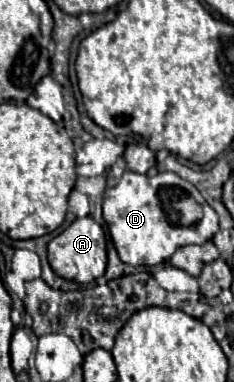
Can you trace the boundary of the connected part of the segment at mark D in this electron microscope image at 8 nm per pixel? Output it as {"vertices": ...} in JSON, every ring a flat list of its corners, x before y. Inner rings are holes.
{"vertices":[[126,171,120,183,112,189,106,189,102,213,108,225,110,239,118,251,118,257,126,265,158,265,172,257,178,247,192,245,192,243,206,243,218,231,218,215,214,209,204,207,206,201,202,199,200,191,182,179,180,175,166,171,166,173,148,173,140,175,134,171],[194,201,200,209,196,219,188,215,188,203]]}

